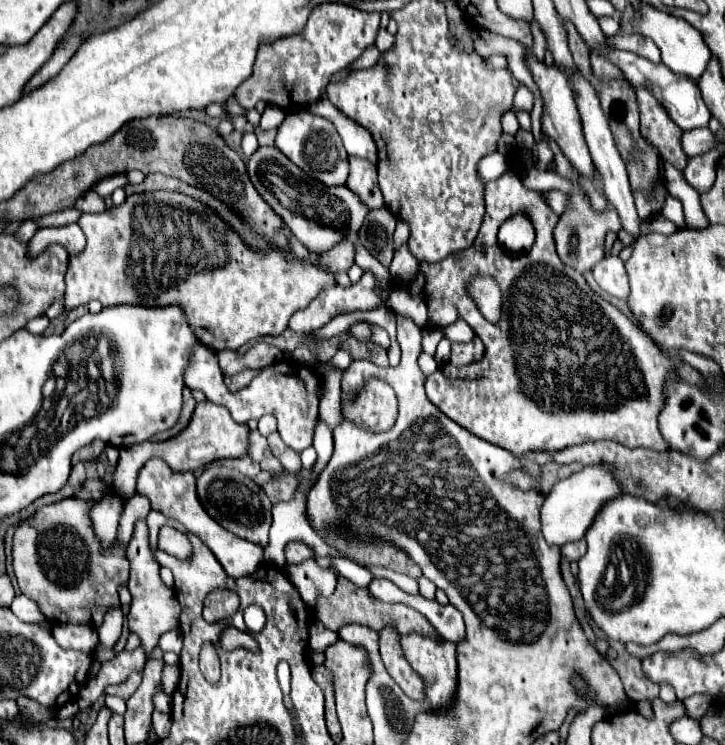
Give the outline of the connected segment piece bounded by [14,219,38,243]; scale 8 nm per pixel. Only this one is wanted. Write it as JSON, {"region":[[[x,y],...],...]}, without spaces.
{"region":[[[28,219],[28,221],[22,221],[22,225],[18,227],[18,231],[16,231],[14,235],[16,235],[16,237],[20,237],[20,241],[22,241],[22,243],[28,243],[28,239],[36,233],[36,229],[38,229],[38,225],[36,225],[34,221],[30,221],[30,219]]]}

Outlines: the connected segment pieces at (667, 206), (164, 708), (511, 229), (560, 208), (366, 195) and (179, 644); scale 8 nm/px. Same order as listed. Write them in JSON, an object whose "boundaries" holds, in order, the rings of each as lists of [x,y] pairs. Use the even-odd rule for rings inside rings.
{"boundaries":[[[[666,195],[662,215],[664,215],[666,219],[674,221],[680,229],[684,227],[684,213],[682,213],[682,203],[680,203],[680,199],[674,199],[672,195]]],[[[158,692],[153,697],[154,708],[163,713],[171,713],[172,697],[166,695],[164,692]]],[[[524,215],[510,217],[498,233],[500,245],[506,253],[526,253],[534,243],[534,227]]],[[[546,191],[542,195],[544,195],[546,203],[552,207],[552,211],[556,211],[558,215],[564,213],[564,209],[566,209],[566,195],[562,191]]],[[[350,157],[350,175],[348,175],[348,183],[346,183],[354,193],[360,195],[360,199],[372,207],[384,207],[382,201],[382,191],[378,187],[378,179],[376,179],[376,165],[370,163],[368,159],[358,159],[358,157]]],[[[175,629],[175,631],[166,632],[159,639],[158,645],[163,652],[172,651],[179,655],[183,647],[183,639],[180,631]]]]}

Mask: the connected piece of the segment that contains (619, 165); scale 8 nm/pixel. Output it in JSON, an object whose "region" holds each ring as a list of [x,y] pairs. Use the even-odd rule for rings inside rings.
{"region":[[[578,75],[576,77],[576,89],[578,89],[578,111],[580,111],[580,117],[582,117],[582,125],[584,125],[584,135],[586,135],[586,143],[588,143],[588,149],[590,149],[590,155],[592,155],[592,161],[594,165],[598,167],[598,171],[602,173],[602,179],[604,179],[604,191],[606,191],[606,199],[608,203],[618,211],[620,215],[620,221],[622,221],[622,229],[628,231],[634,239],[640,237],[640,223],[642,219],[638,217],[638,211],[636,211],[636,203],[634,203],[634,197],[632,197],[632,187],[628,183],[628,175],[626,175],[626,165],[614,145],[614,139],[612,139],[612,131],[608,127],[608,119],[604,117],[602,109],[600,109],[600,101],[598,101],[598,95],[594,91],[594,87],[582,77]]]}

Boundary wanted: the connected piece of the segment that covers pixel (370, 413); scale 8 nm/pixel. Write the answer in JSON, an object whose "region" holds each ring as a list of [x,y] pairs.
{"region":[[[372,377],[358,391],[346,395],[346,401],[342,403],[342,415],[346,421],[366,431],[388,431],[394,427],[398,417],[394,389],[384,379]]]}

